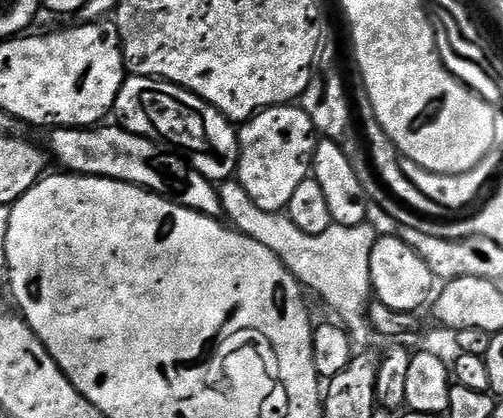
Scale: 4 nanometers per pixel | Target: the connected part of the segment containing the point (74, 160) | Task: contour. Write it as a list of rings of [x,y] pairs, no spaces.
[[[104,123],[99,127],[53,128],[52,134],[48,137],[48,145],[46,144],[51,160],[55,164],[57,161],[61,165],[59,168],[66,173],[79,173],[82,177],[105,177],[115,181],[125,181],[128,185],[137,185],[148,189],[151,193],[162,193],[169,201],[185,205],[187,209],[193,209],[207,217],[219,218],[221,216],[219,188],[213,182],[205,179],[194,166],[189,165],[179,152],[169,151],[142,135],[134,135],[129,129],[119,124],[108,124]]]

